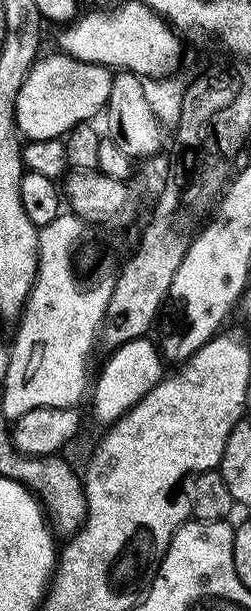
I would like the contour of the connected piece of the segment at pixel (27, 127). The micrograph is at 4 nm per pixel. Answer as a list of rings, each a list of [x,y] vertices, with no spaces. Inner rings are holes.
[[[62,51],[40,56],[17,93],[16,130],[29,141],[62,138],[106,108],[114,72],[106,65],[83,62]]]

